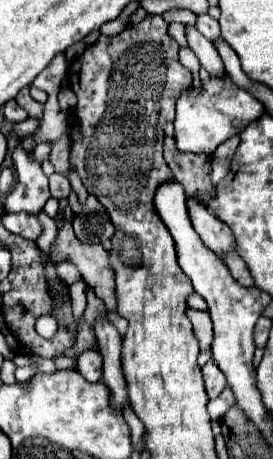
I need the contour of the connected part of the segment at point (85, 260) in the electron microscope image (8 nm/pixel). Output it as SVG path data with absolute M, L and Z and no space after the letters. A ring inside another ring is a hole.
M64 222L64 228L58 230L58 238L52 246L52 256L58 262L72 262L94 294L104 300L108 312L116 312L114 268L110 264L108 250L104 250L100 244L80 244L70 222Z

